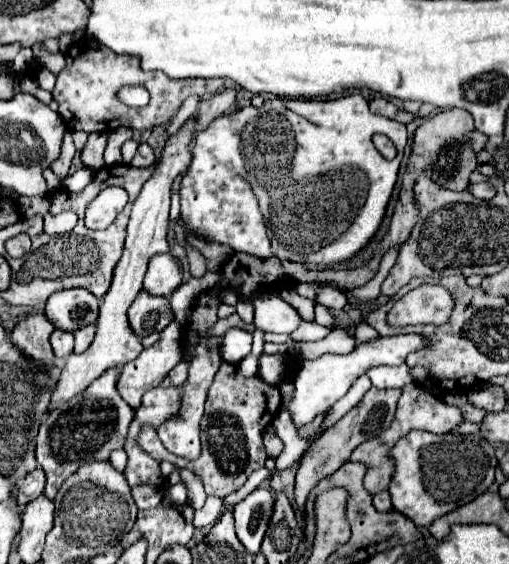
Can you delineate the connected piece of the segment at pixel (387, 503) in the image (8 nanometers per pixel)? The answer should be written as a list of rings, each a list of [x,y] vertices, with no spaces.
[[[389,492],[375,494],[375,496],[373,496],[373,506],[375,506],[379,512],[391,512],[391,510],[393,510],[393,504],[391,504],[391,494],[389,494]]]

